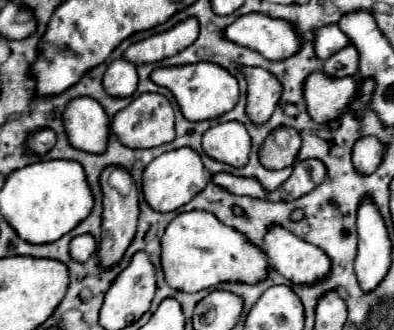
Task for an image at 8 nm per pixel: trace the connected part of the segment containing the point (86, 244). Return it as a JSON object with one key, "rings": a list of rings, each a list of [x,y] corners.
{"rings":[[[81,234],[81,236],[75,236],[69,244],[69,254],[73,260],[77,262],[87,262],[87,258],[97,250],[97,242],[91,234]]]}

